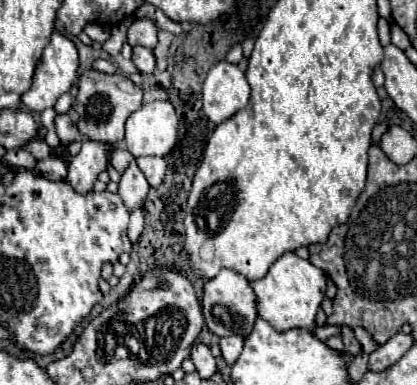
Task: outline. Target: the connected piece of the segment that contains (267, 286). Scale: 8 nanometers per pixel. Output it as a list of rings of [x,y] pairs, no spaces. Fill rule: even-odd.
[[[287,252],[279,260],[275,260],[265,278],[251,282],[251,286],[257,296],[259,316],[265,318],[277,332],[291,328],[311,330],[315,326],[315,314],[327,290],[327,276],[309,260],[299,258],[295,252]]]

